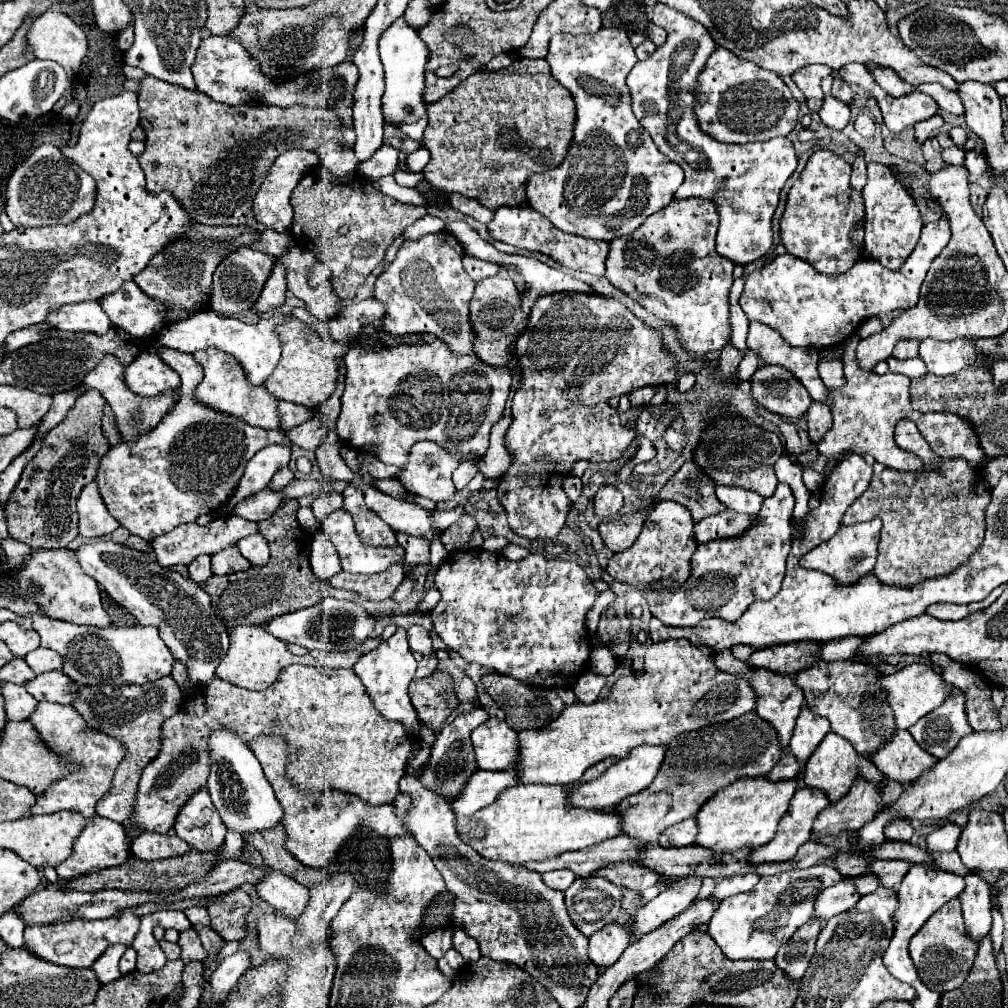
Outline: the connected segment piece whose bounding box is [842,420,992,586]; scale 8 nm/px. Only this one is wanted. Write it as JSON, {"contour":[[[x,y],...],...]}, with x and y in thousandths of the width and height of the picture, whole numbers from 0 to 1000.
{"contour":[[[893,417],[889,423],[889,440],[897,446],[909,448],[913,456],[917,458],[915,468],[891,468],[877,464],[873,470],[867,470],[863,484],[847,496],[847,500],[839,506],[835,520],[851,520],[857,516],[865,516],[867,512],[875,514],[875,526],[873,526],[873,542],[871,542],[871,558],[867,562],[867,569],[877,579],[893,579],[903,581],[911,579],[917,573],[927,573],[933,569],[942,567],[944,563],[952,562],[960,556],[960,552],[972,542],[976,532],[976,508],[978,502],[984,496],[982,482],[976,478],[974,462],[964,464],[960,456],[946,454],[946,456],[935,456],[933,452],[927,452],[923,448],[923,442],[913,433],[909,421],[903,417]]]}

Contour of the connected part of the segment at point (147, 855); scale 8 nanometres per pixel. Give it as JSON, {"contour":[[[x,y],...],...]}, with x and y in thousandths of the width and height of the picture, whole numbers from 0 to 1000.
{"contour":[[[141,827],[133,833],[131,845],[139,853],[157,853],[157,851],[167,851],[167,849],[179,849],[187,845],[188,839],[177,831],[177,829],[167,829],[167,827]]]}

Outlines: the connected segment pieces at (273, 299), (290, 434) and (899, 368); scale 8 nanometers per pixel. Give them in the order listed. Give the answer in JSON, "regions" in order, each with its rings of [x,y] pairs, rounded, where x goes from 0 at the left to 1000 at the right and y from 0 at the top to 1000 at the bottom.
{"regions":[[[[274,256],[272,266],[264,278],[264,284],[262,284],[256,300],[252,302],[250,310],[260,312],[264,308],[276,306],[282,300],[282,292],[284,292],[284,264],[280,262],[278,256]]],[[[312,409],[310,417],[298,421],[296,425],[288,425],[288,427],[282,427],[284,435],[298,442],[298,444],[304,444],[304,446],[313,446],[319,438],[319,435],[323,433],[323,425],[315,413],[315,409]]],[[[913,353],[903,355],[903,357],[887,357],[887,355],[881,355],[881,363],[883,363],[883,369],[893,369],[893,371],[901,373],[903,377],[915,375],[915,373],[921,371],[919,361],[915,359]]]]}

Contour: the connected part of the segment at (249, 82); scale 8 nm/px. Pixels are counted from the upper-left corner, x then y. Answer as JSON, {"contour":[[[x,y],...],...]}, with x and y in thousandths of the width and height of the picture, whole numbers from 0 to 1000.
{"contour":[[[206,36],[198,42],[194,60],[190,63],[190,73],[196,91],[206,93],[210,99],[236,105],[236,103],[260,103],[260,105],[278,105],[288,107],[292,103],[296,105],[323,105],[333,111],[337,119],[337,127],[349,129],[347,119],[347,107],[351,105],[351,87],[355,81],[355,67],[351,67],[351,62],[343,58],[339,63],[333,63],[331,67],[313,67],[312,71],[304,71],[292,77],[276,79],[260,73],[256,69],[256,60],[244,52],[232,38],[228,36]]]}

